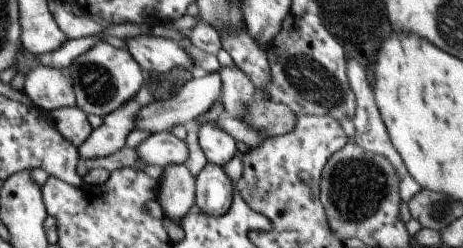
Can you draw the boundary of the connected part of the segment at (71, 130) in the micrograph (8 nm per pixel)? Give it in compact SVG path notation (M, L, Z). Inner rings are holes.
M78 107L54 109L48 115L60 135L77 147L82 145L93 131L87 115Z

